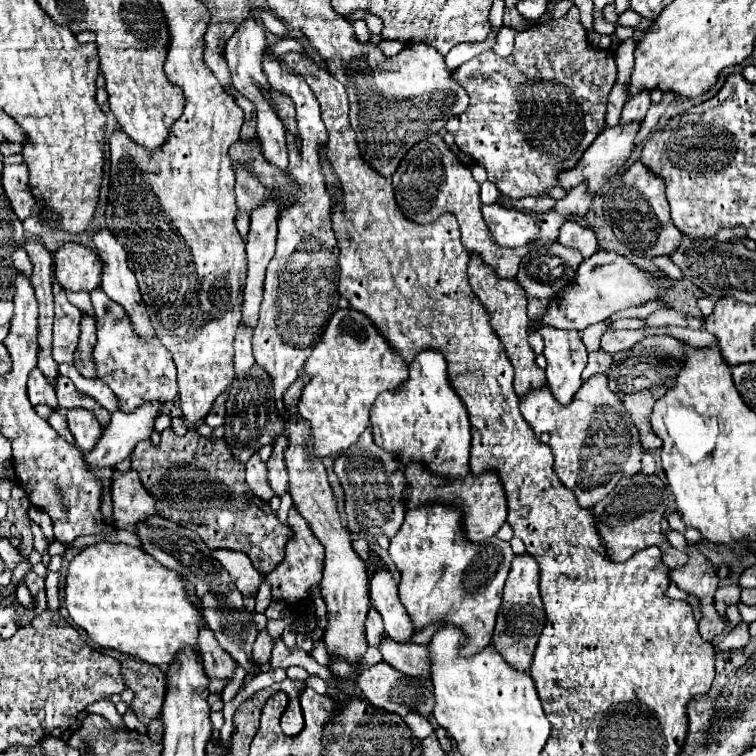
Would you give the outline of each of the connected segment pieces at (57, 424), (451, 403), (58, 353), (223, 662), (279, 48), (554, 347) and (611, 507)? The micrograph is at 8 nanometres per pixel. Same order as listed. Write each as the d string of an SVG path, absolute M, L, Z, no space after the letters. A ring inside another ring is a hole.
M55 409L51 415L49 415L49 419L47 419L47 423L63 437L63 439L67 439L69 443L73 443L73 435L69 433L69 427L67 427L67 421L65 421L65 417Z
M423 351L415 357L415 363L409 365L409 379L407 383L391 393L379 395L375 407L371 409L371 431L373 441L379 443L381 449L393 453L403 465L407 463L425 463L427 471L439 477L463 479L469 471L469 447L471 447L471 425L467 419L467 409L463 407L461 399L455 395L453 387L449 387L447 379L447 361L439 351Z
M55 281L53 283L55 297L55 323L53 323L53 357L59 363L71 363L75 359L75 349L79 341L79 323L83 313L71 305L65 297L65 291Z
M203 623L199 627L197 647L199 647L201 655L203 655L205 673L209 675L209 679L233 679L237 663L231 659L231 655L227 655L227 651L223 651L219 647L219 643L217 643L217 639L211 633L207 623Z
M291 37L277 41L275 45L271 45L271 49L273 49L273 53L275 53L275 55L279 55L279 57L281 57L281 55L285 55L285 53L289 53L289 51L303 53L303 47L301 47L301 43L299 43L299 41L295 41L295 39L291 39Z
M539 327L545 341L547 385L561 405L569 405L581 387L581 373L587 365L587 351L579 331L559 331L555 327Z
M637 473L637 475L629 477L627 481L621 479L621 483L615 487L615 491L611 491L611 495L607 495L607 499L599 501L593 507L595 529L599 531L607 557L613 559L615 563L621 563L621 561L631 559L637 551L655 545L661 549L663 563L669 569L681 567L687 561L687 555L673 549L661 531L661 519L667 511L667 503L669 503L669 499L667 499L665 483L657 475Z

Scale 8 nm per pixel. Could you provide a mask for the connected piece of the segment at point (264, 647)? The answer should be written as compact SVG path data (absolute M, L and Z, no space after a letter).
M263 629L257 639L255 639L255 645L253 645L253 663L261 665L261 663L267 663L269 657L271 657L271 647L273 647L273 639L269 637L269 633Z

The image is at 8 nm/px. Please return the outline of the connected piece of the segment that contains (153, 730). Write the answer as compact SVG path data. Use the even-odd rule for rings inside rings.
M161 719L151 721L151 725L147 727L147 735L149 735L151 741L161 743L161 739L163 739L163 723L161 723Z

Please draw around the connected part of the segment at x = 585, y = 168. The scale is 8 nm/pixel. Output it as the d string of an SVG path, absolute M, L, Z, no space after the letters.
M629 123L627 127L607 127L603 129L601 135L597 135L597 139L589 145L589 149L583 153L583 157L579 159L579 163L573 167L573 169L567 169L567 171L561 171L557 175L557 181L561 185L561 189L565 191L571 191L573 187L577 187L577 183L587 183L587 189L591 195L597 195L599 189L609 181L611 175L615 175L619 171L619 167L629 159L631 151L633 151L633 141L635 141L635 135L637 135L639 127L635 127L633 123Z

